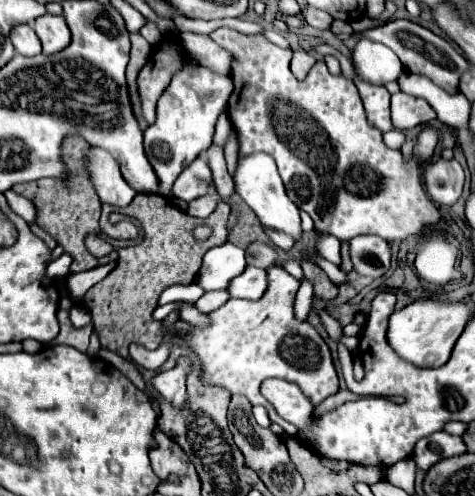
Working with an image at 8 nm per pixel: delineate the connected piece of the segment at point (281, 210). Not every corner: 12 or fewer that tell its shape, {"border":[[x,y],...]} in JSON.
{"border":[[267,153],[239,161],[235,191],[267,229],[301,241],[299,209]]}

